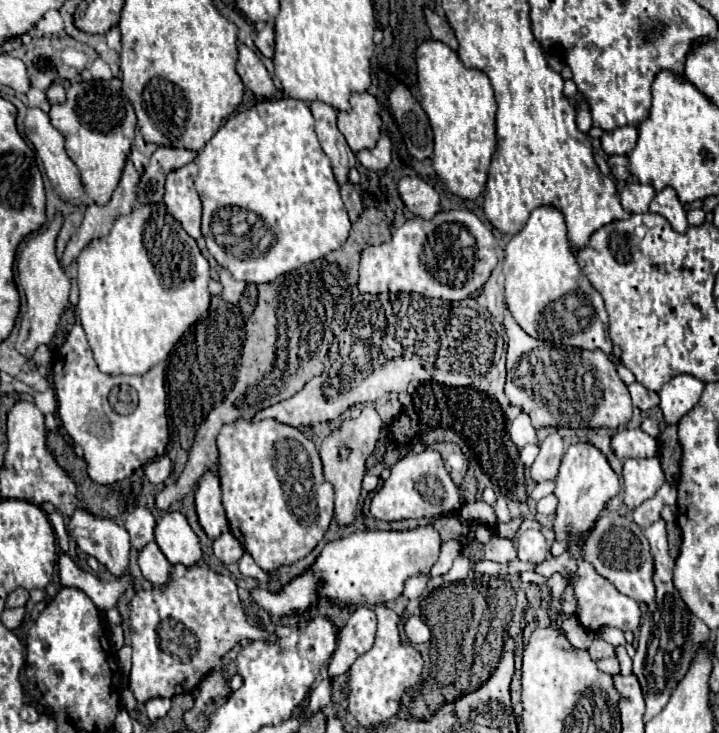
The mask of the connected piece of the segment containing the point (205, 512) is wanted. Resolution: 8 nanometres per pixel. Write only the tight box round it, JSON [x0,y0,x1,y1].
[196,472,228,540]

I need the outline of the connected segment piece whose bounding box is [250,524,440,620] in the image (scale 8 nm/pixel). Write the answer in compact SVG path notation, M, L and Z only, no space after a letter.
M428 524L418 526L408 532L392 532L392 530L364 530L352 532L338 540L328 542L320 556L308 566L300 576L284 584L278 592L254 588L252 600L264 608L270 618L280 620L286 616L296 616L308 612L318 604L320 598L330 600L338 606L362 606L362 604L382 604L402 596L404 582L418 574L428 572L430 566L438 560L440 554L440 534Z

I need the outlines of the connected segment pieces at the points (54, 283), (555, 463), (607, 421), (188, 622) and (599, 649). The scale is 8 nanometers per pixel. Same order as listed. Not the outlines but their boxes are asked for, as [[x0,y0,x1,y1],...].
[[16,216,70,356],[530,432,564,482],[504,312,633,430],[129,564,276,702],[588,638,614,660]]

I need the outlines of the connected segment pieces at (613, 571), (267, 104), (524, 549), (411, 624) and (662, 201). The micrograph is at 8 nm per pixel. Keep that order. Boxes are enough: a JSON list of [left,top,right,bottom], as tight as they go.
[[584,510,656,604],[196,98,350,282],[516,528,550,564],[404,614,430,644],[650,188,688,234]]

